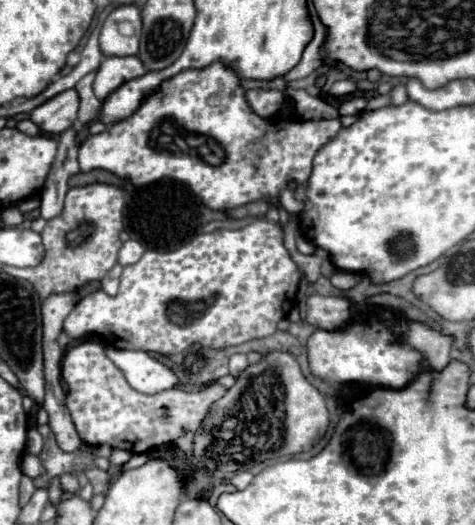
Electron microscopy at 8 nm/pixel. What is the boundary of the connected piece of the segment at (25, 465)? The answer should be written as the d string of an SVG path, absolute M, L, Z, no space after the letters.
M23 456L21 458L21 470L29 478L33 478L33 472L45 472L45 468L41 466L41 462L35 456Z

